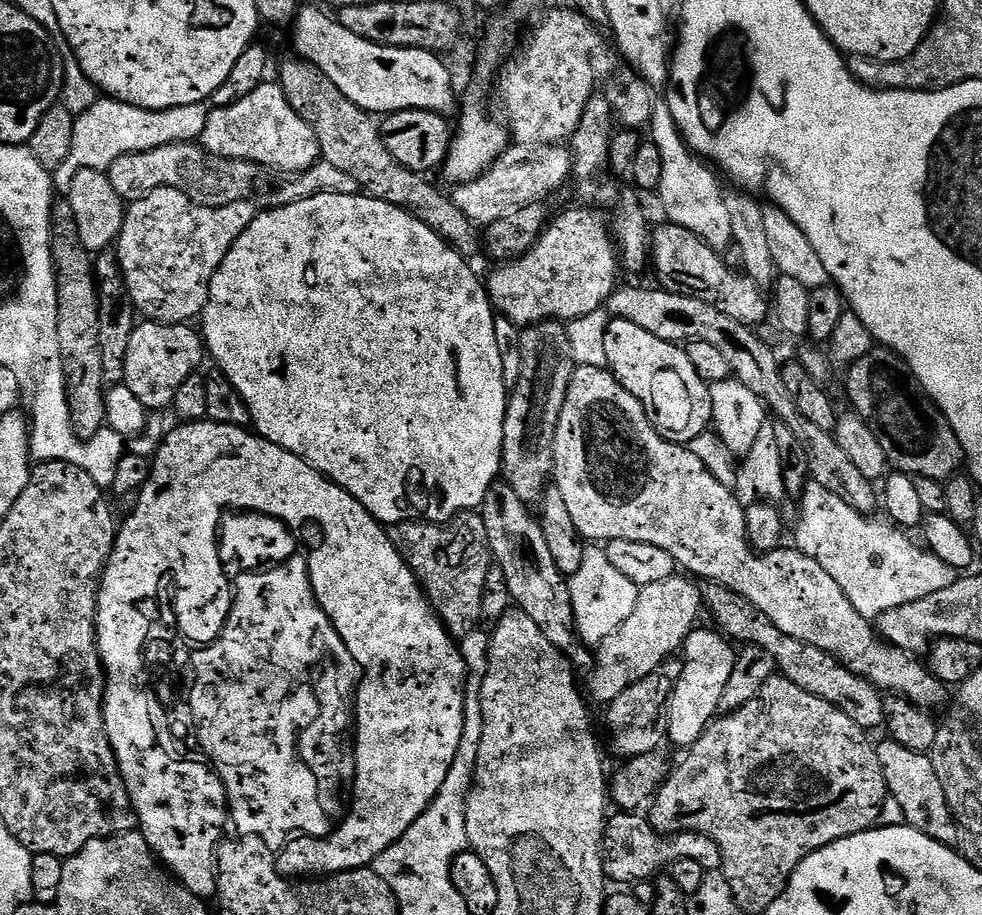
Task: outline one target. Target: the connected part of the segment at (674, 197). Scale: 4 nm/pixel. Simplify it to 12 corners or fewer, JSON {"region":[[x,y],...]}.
{"region":[[657,99],[658,197],[671,223],[722,254],[733,244],[725,189]]}

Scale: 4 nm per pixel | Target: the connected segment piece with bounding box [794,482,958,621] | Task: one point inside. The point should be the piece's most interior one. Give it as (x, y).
(879, 567)

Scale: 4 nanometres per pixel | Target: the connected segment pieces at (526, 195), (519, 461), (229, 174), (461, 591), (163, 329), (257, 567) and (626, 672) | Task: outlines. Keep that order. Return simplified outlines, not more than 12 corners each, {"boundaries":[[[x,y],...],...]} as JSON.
{"boundaries":[[[559,144],[509,150],[450,195],[477,226],[547,201],[572,176]],[[567,327],[523,329],[500,470],[524,504],[554,476],[578,365]],[[196,142],[128,153],[107,168],[125,202],[173,188],[204,208],[357,194],[338,166],[277,177]],[[484,519],[387,529],[444,629],[481,627]],[[140,322],[124,385],[145,410],[168,410],[201,371],[188,324]],[[224,504],[212,548],[225,573],[274,570],[324,548],[304,524]],[[677,574],[640,588],[594,656],[601,706],[681,651],[702,612]]]}

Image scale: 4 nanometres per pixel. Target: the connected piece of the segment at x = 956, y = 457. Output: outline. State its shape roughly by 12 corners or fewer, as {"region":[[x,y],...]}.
{"region":[[897,352],[847,365],[848,400],[907,476],[947,482],[964,451]]}

